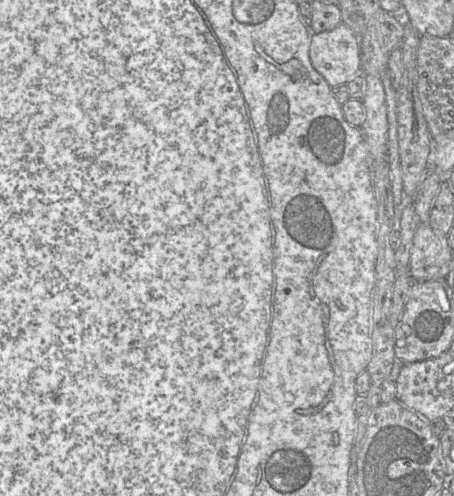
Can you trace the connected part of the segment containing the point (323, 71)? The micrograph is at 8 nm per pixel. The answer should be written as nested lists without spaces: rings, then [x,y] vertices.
[[[344,24],[332,30],[311,34],[309,56],[314,69],[329,86],[348,84],[361,74],[359,38]]]

